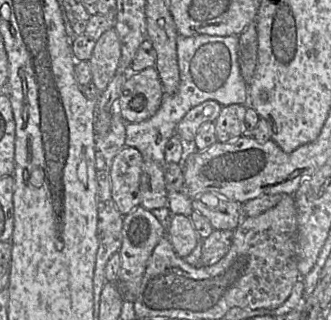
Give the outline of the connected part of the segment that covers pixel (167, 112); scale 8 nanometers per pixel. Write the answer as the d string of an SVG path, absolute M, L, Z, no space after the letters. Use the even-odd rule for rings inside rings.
M179 35L177 39L178 90L172 95L165 94L160 108L149 119L125 125L125 146L135 147L143 155L144 161L152 160L164 168L165 146L176 133L180 120L191 108L207 100L215 100L222 106L245 104L249 100L249 85L241 75L237 49L238 36Z

